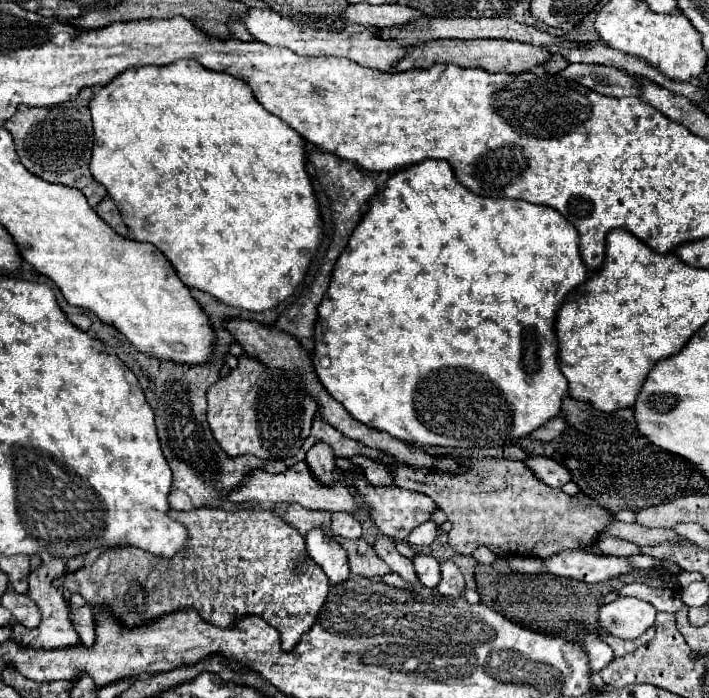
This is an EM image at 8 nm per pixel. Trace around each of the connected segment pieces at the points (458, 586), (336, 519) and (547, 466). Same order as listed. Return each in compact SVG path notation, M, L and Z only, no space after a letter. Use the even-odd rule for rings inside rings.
M442 562L442 580L438 584L438 592L448 598L460 598L466 592L464 578L454 562Z
M332 512L330 534L332 536L342 536L342 538L360 538L362 536L362 526L348 512Z
M530 456L528 460L524 460L524 464L534 472L534 476L538 480L542 480L544 484L548 484L552 488L562 488L566 482L572 480L570 472L564 466L560 466L558 462L554 462L552 458Z

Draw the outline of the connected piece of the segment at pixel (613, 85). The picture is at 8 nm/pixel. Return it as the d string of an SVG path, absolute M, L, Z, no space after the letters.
M570 64L562 72L558 72L566 80L574 80L602 96L624 98L638 96L636 78L626 74L624 70L612 66L594 66L594 64Z

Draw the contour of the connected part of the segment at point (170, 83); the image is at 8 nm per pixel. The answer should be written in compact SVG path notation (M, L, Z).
M182 60L168 66L136 66L124 70L118 78L114 78L114 82L100 88L94 100L90 100L90 112L94 124L94 150L90 160L92 176L104 184L108 194L114 198L126 226L132 230L132 238L150 242L160 252L164 252L186 286L208 292L228 306L244 308L250 312L264 312L282 304L304 282L312 258L324 240L324 220L314 194L312 178L306 172L306 142L278 116L262 108L246 82L230 74L204 70L204 66L194 60Z

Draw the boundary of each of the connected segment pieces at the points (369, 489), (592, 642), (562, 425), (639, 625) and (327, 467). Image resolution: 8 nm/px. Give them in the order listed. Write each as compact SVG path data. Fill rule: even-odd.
M354 478L354 484L358 492L364 496L364 508L370 510L374 524L382 530L382 534L394 540L408 540L410 532L416 526L430 520L430 514L436 510L436 504L420 492L410 492L398 486L370 486L364 478Z
M588 634L588 636L582 640L582 644L586 646L586 652L588 652L588 664L590 664L592 676L598 674L598 672L614 658L612 648L610 648L606 642L602 642L598 636Z
M556 416L556 418L548 420L544 426L540 426L538 430L534 430L530 436L534 440L552 440L552 438L560 436L564 430L566 430L566 420L562 420L560 416Z
M618 598L600 608L602 632L634 640L644 634L656 618L654 606L640 598Z
M316 442L306 454L306 462L308 462L310 470L314 470L314 476L320 478L320 482L324 482L324 484L332 482L334 460L336 460L336 456L326 442Z

